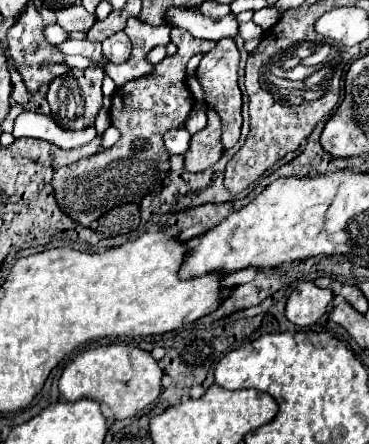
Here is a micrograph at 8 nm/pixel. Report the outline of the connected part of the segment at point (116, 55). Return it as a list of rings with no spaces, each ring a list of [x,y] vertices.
[[[123,31],[107,37],[103,41],[103,55],[111,63],[123,63],[123,61],[127,61],[127,57],[131,55],[131,41],[129,41],[129,37]]]

